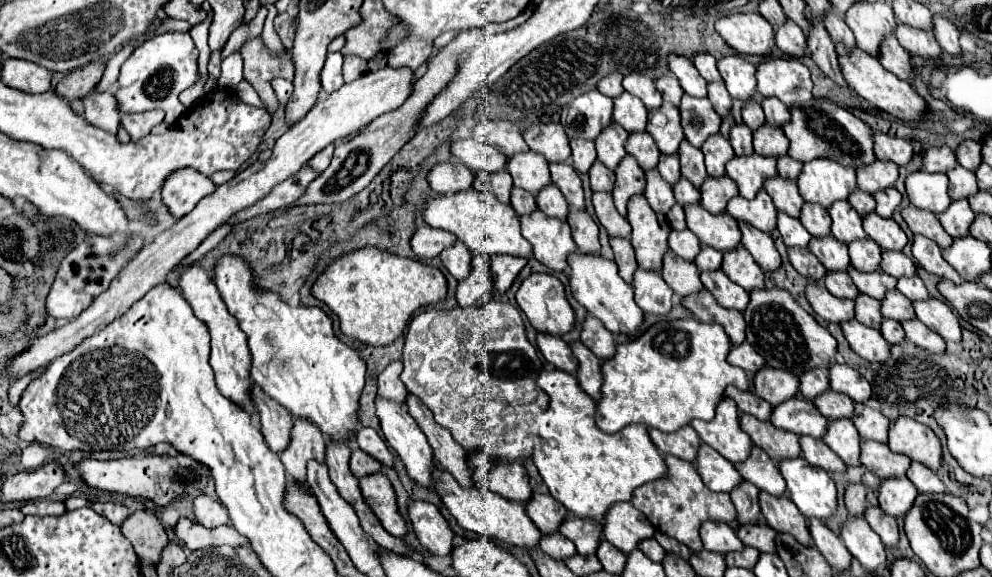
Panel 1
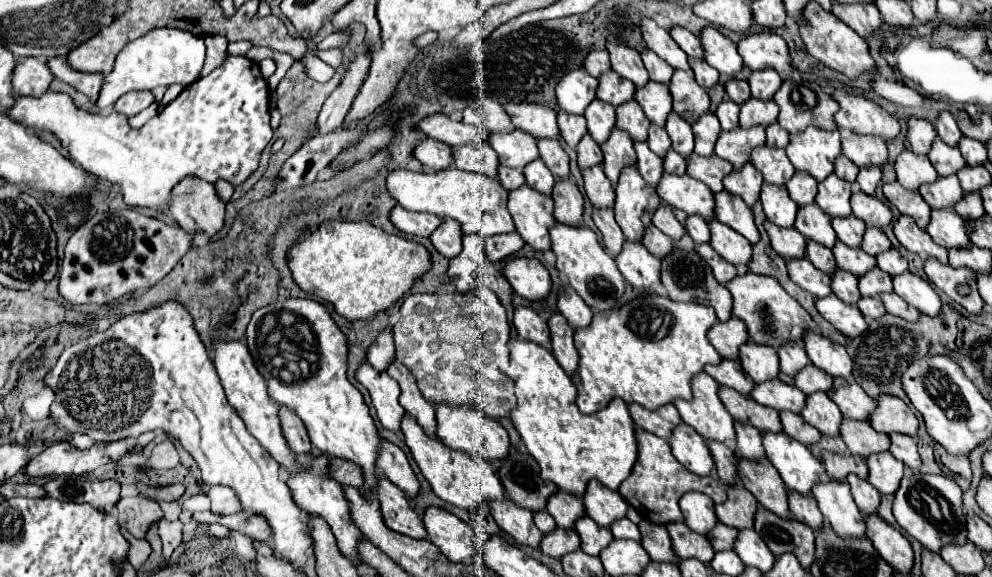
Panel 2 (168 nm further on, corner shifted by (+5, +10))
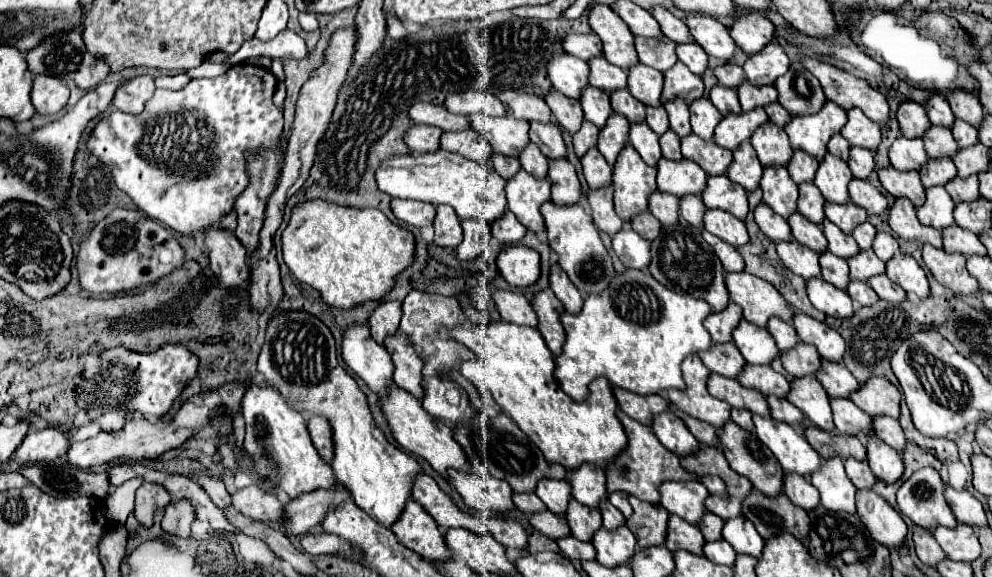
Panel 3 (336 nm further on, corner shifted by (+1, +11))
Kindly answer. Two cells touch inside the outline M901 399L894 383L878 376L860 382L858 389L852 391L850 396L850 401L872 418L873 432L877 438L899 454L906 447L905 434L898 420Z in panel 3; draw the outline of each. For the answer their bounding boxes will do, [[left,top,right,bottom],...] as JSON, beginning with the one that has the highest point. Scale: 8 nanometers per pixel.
[[850,376,901,419],[871,414,906,454]]

